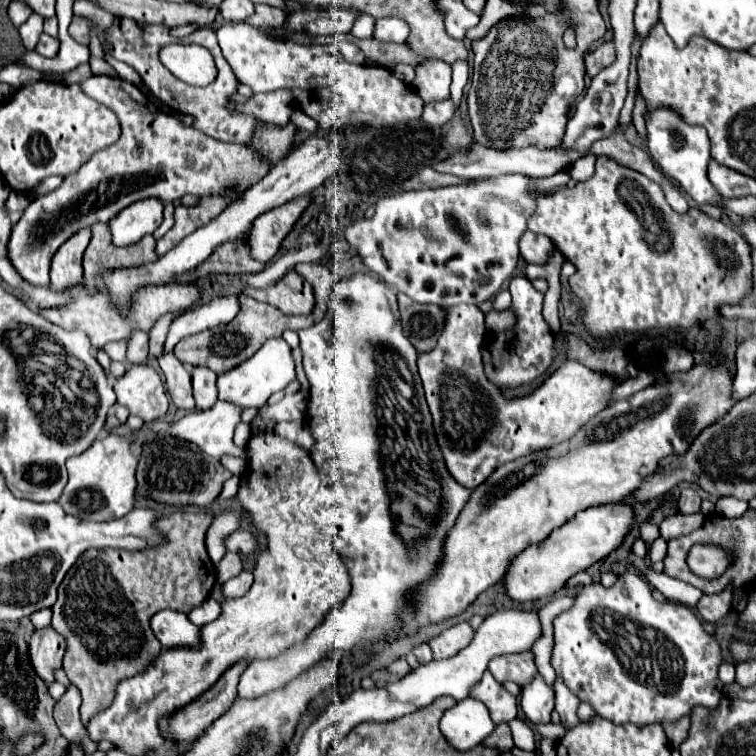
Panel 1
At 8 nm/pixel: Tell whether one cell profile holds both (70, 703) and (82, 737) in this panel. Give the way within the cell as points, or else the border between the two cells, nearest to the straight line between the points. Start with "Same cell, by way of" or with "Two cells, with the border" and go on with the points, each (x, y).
Same cell, by way of (74, 720)

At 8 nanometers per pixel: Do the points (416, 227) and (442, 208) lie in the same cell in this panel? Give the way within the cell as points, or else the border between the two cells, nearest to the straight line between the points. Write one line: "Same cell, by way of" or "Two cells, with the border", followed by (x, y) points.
Same cell, by way of (415, 208), (432, 196)

